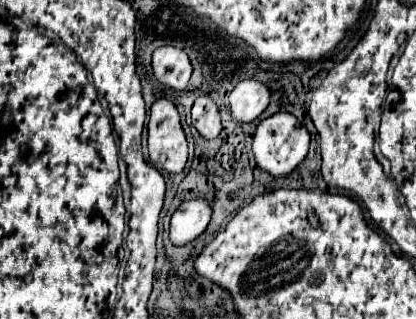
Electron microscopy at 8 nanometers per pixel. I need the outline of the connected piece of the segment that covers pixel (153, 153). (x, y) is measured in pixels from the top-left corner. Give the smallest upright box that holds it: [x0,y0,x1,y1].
[148,97,188,173]

